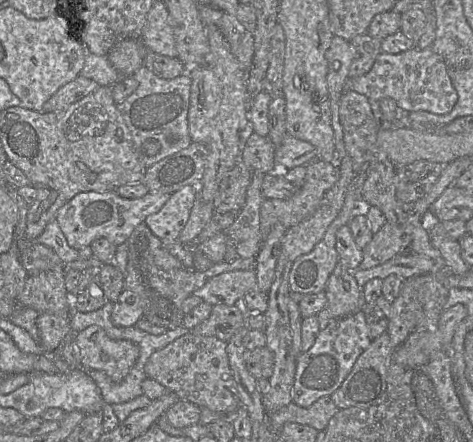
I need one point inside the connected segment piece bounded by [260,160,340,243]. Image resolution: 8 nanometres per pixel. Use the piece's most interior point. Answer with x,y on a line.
321,176

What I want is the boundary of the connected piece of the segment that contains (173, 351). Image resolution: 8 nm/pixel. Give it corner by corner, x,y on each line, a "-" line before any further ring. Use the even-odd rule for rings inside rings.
188,333
154,352
145,364
145,375
163,385
181,400
231,417
240,409
241,399
227,355
227,342
213,336

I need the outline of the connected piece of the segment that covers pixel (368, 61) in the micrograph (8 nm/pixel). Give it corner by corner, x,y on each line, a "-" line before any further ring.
365,33
354,37
350,41
354,52
348,78
356,78
367,74
381,51
381,40

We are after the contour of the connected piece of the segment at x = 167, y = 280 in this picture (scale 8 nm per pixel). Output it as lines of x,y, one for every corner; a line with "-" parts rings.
146,222
140,223
127,240
128,260
125,272
125,290
136,293
142,301
143,318
150,323
173,330
182,326
185,316
182,303
193,293
202,288
213,277
236,270
255,270
256,258
237,258
233,262
220,262
208,270
199,272
187,269
164,271
154,262
154,253
162,248
162,241
155,236

